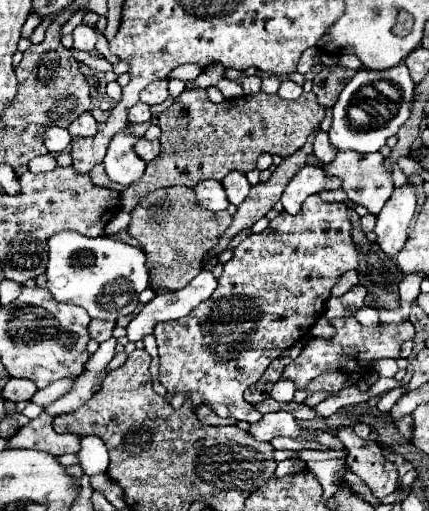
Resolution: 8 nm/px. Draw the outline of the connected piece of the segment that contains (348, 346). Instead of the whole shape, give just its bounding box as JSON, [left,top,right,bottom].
[283,316,413,390]

